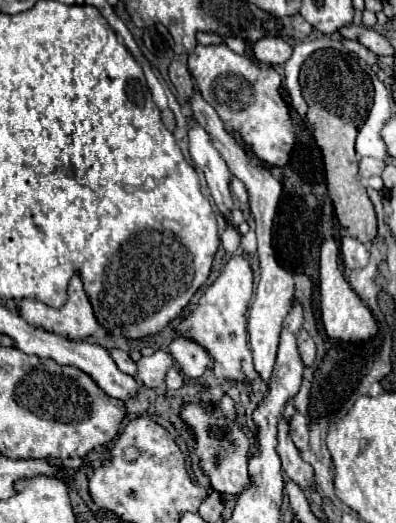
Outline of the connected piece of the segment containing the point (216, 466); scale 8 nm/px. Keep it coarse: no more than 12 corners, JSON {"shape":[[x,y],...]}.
{"shape":[[234,401],[188,403],[184,421],[214,491],[250,483],[248,437]]}

